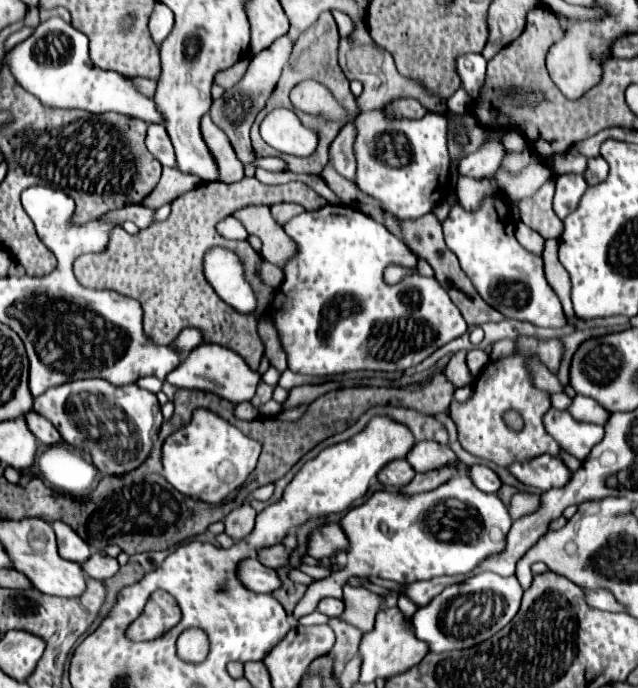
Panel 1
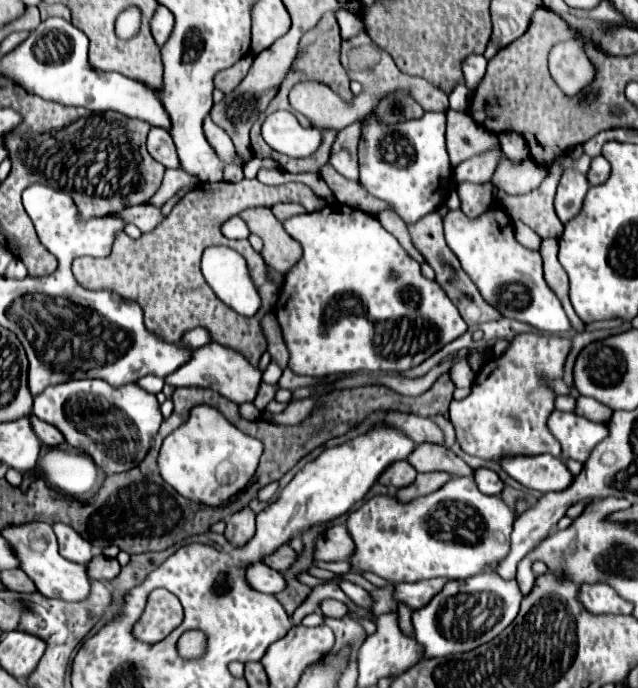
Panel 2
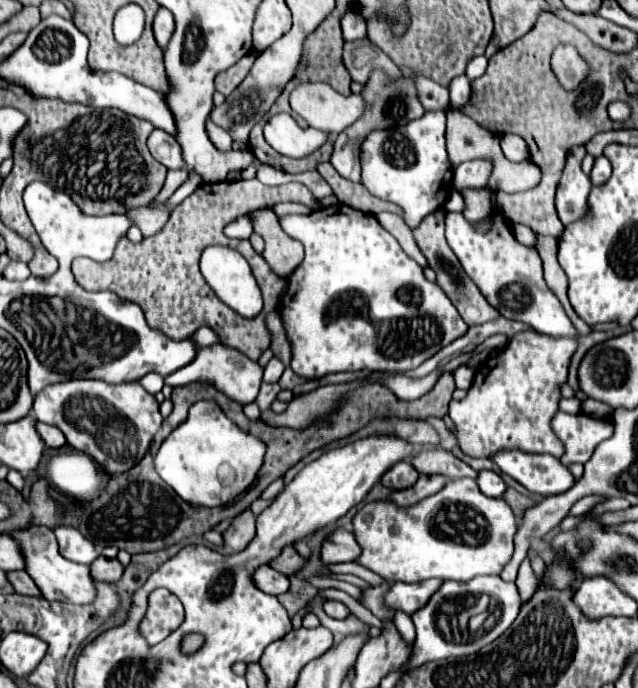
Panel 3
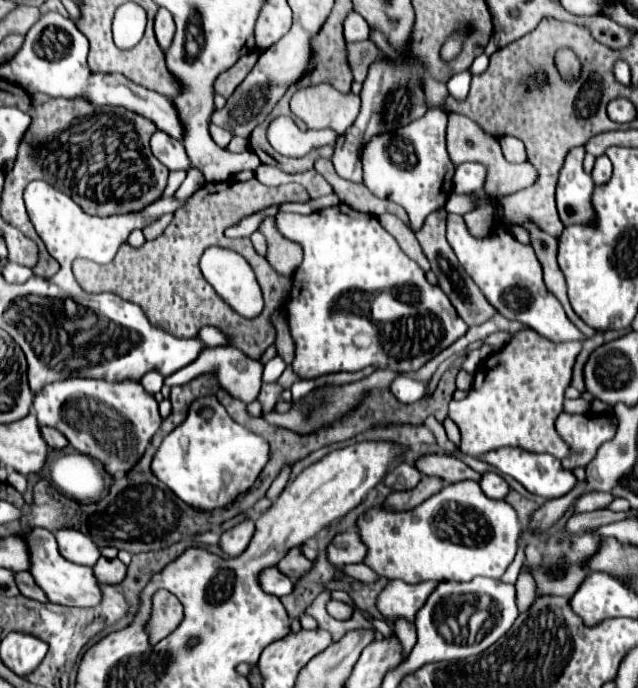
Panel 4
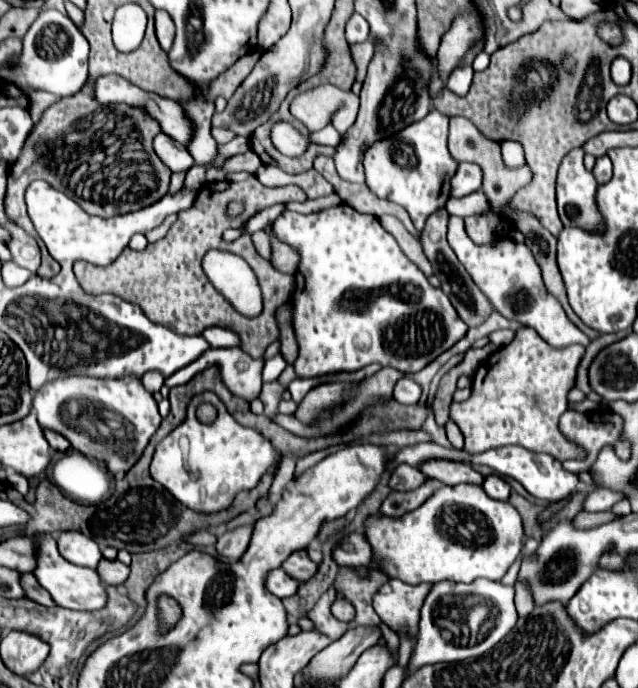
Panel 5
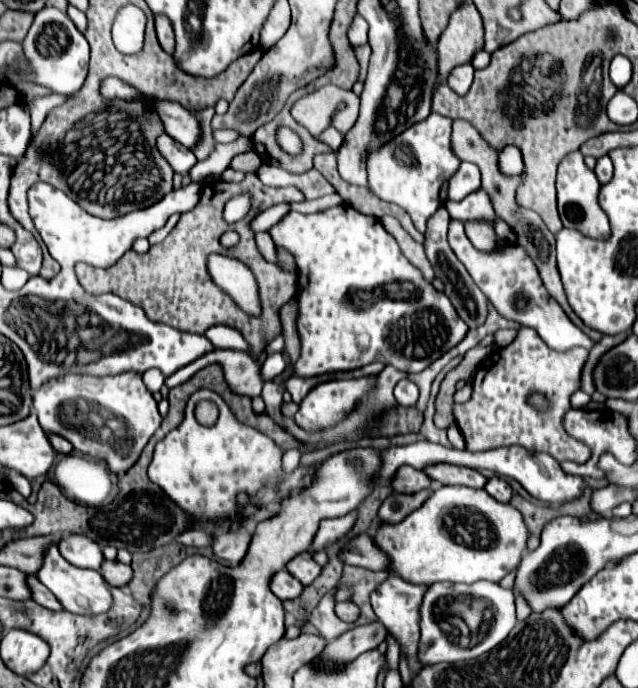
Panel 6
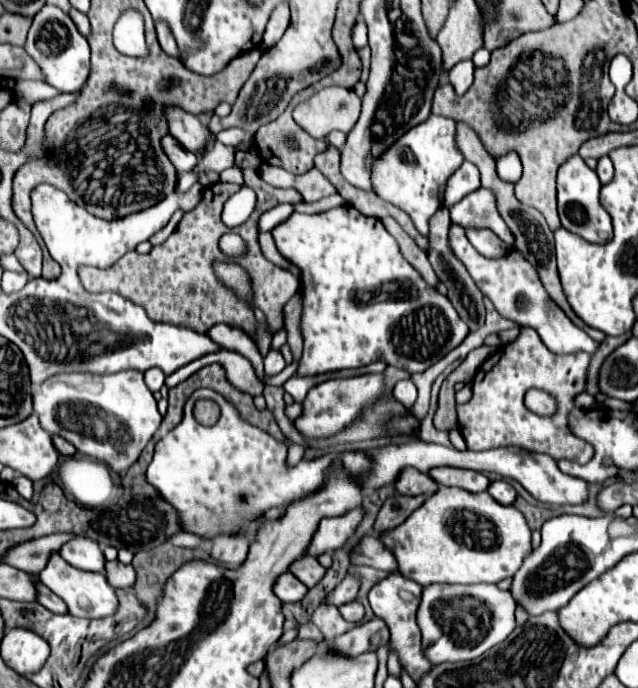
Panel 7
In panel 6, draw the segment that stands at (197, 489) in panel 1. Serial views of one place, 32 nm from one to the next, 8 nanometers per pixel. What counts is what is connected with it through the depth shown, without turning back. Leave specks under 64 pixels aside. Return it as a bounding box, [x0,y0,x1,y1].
[148,390,314,522]

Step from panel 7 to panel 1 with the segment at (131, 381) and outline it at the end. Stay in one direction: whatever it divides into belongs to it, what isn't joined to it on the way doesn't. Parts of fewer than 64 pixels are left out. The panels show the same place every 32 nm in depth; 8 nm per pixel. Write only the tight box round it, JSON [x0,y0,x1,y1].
[34,380,164,474]

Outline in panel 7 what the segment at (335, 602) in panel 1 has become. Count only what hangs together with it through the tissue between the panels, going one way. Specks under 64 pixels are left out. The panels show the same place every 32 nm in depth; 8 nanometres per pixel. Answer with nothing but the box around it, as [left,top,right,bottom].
[338,602,364,622]

